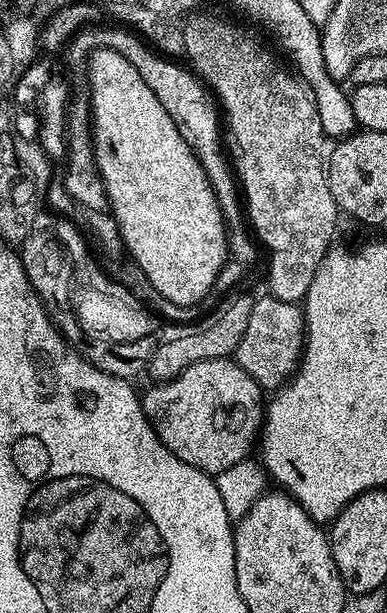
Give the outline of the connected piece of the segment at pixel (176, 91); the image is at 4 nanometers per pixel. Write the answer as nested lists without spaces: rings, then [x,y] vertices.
[[[86,27],[79,30],[75,36],[79,41],[83,41],[83,45],[89,45],[93,49],[96,47],[115,49],[121,55],[125,55],[125,59],[129,59],[129,63],[133,63],[133,67],[137,67],[137,71],[141,71],[141,79],[145,79],[145,83],[149,83],[149,88],[153,90],[153,95],[157,95],[157,99],[161,99],[161,107],[165,107],[165,111],[169,111],[173,123],[177,123],[177,131],[181,131],[183,138],[191,144],[192,151],[195,152],[197,159],[209,175],[209,183],[217,195],[217,203],[223,212],[223,221],[227,224],[227,244],[231,262],[224,265],[217,282],[220,290],[227,289],[234,283],[235,277],[245,276],[254,267],[257,241],[249,228],[249,221],[245,216],[245,205],[241,200],[241,189],[237,184],[237,177],[233,172],[228,154],[225,152],[225,141],[221,136],[220,110],[217,108],[216,102],[209,96],[204,82],[190,68],[182,69],[178,60],[160,55],[142,37],[126,28],[105,28]]]

